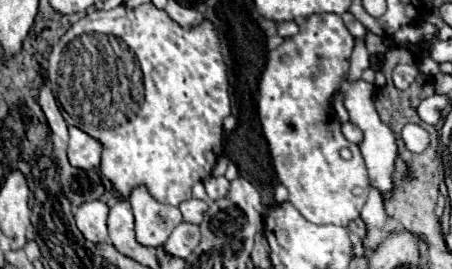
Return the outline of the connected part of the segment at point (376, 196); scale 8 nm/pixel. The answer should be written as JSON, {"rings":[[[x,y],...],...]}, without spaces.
{"rings":[[[374,186],[370,188],[368,202],[362,208],[360,216],[362,216],[362,220],[366,222],[366,228],[368,228],[366,244],[370,248],[376,248],[390,232],[404,230],[404,227],[398,221],[388,221],[388,216],[384,212],[384,204],[382,204],[382,196]]]}

